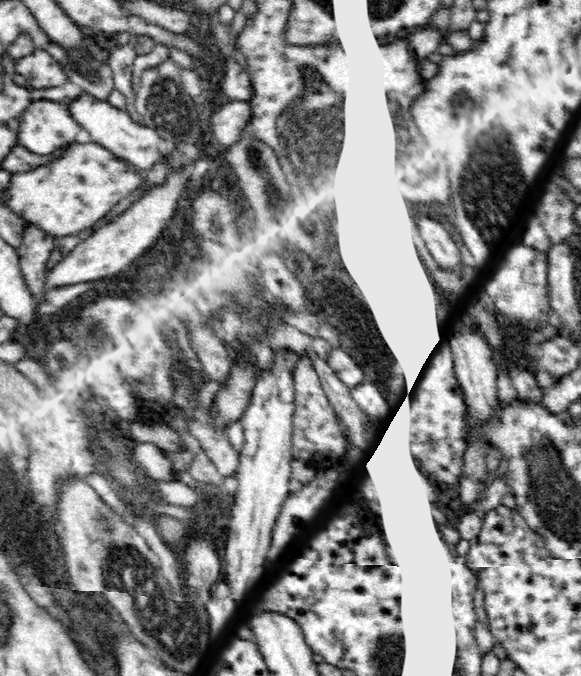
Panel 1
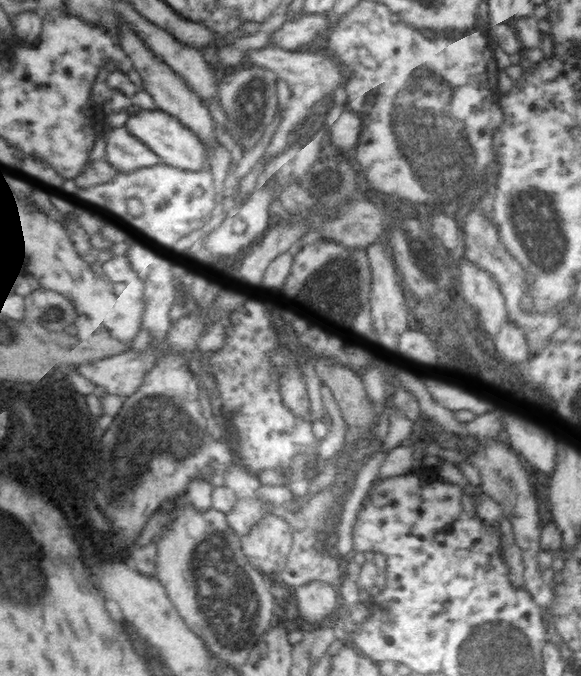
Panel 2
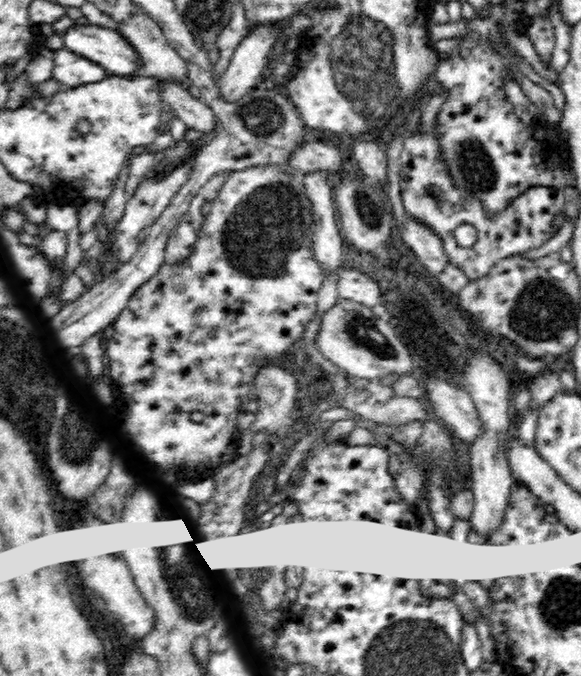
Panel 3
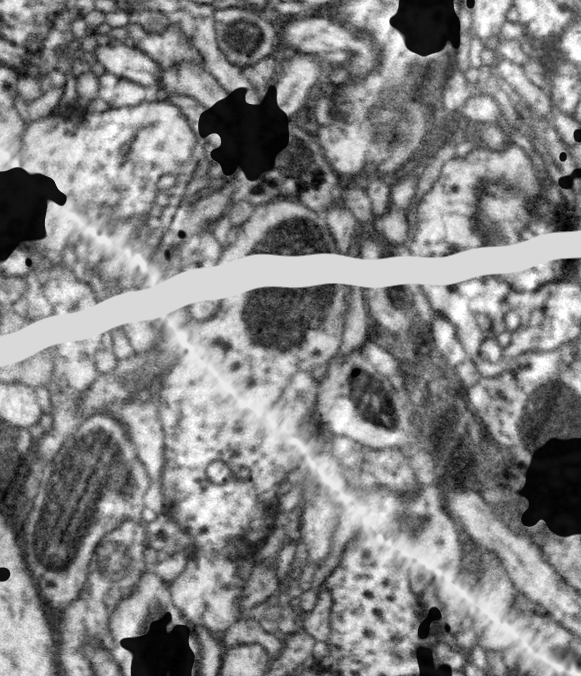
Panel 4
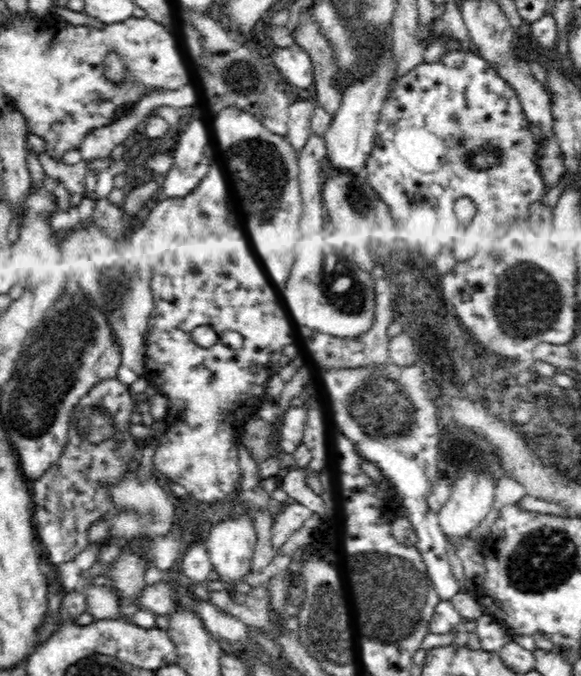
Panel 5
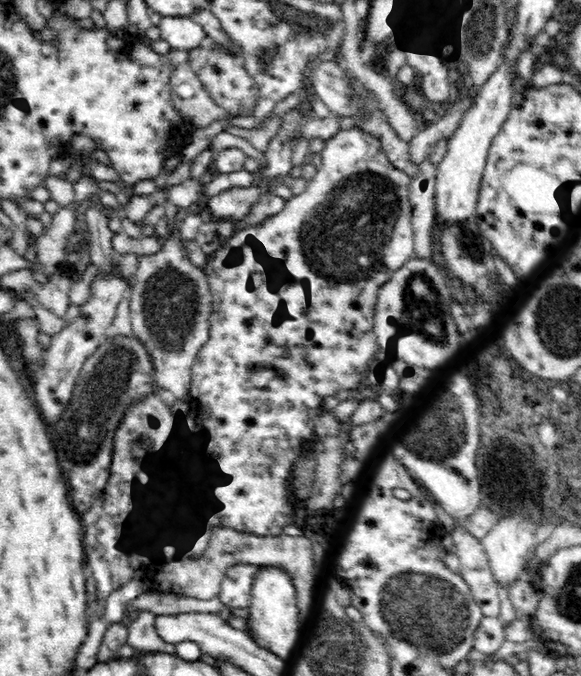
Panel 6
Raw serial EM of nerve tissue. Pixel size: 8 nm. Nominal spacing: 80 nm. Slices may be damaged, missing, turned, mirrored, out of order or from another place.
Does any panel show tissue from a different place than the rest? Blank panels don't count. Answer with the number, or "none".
none

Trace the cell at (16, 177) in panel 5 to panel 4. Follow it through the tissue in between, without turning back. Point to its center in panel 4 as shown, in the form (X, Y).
(56, 229)

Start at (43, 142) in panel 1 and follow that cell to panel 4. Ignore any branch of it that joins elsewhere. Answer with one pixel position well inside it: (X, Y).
(118, 92)

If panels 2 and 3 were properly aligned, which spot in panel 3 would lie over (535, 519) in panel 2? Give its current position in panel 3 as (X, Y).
(452, 484)

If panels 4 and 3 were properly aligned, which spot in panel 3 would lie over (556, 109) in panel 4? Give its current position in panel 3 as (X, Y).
(529, 38)

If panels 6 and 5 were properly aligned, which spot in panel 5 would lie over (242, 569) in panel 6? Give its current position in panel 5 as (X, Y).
(201, 532)

